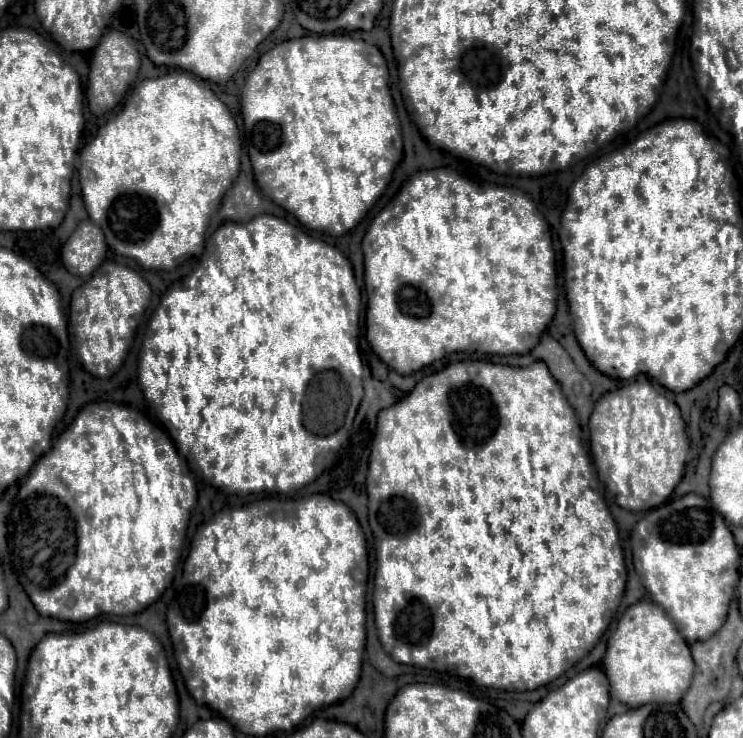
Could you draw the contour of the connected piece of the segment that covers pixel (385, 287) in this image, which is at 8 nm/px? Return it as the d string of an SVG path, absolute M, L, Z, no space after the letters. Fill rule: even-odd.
M435 168L435 170L421 170L409 178L409 182L401 188L395 200L391 200L371 222L369 230L363 238L363 256L365 256L365 292L367 292L367 340L373 352L397 374L409 376L435 360L441 360L453 352L485 352L485 354L527 354L533 350L541 334L547 330L551 318L557 310L557 282L555 282L555 254L551 246L549 224L535 208L529 194L519 188L509 186L491 186L473 182L451 168Z

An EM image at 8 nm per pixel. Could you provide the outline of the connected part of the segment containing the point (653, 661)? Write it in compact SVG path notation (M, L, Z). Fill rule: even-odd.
M637 602L623 612L617 630L607 642L602 666L611 684L611 696L631 708L649 702L679 702L687 692L695 670L687 642L665 610L653 602Z

